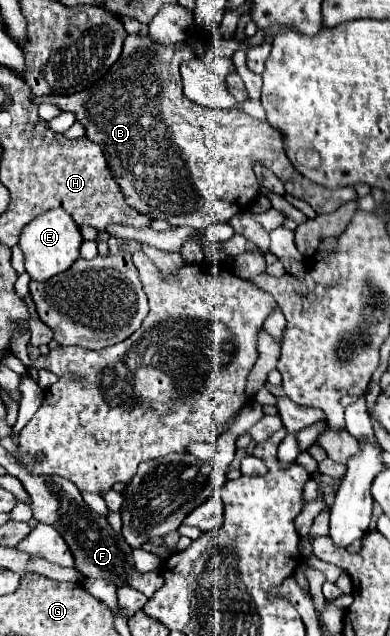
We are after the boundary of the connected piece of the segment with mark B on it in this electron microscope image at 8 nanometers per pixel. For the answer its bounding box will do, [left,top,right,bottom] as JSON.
[33,35,357,229]

